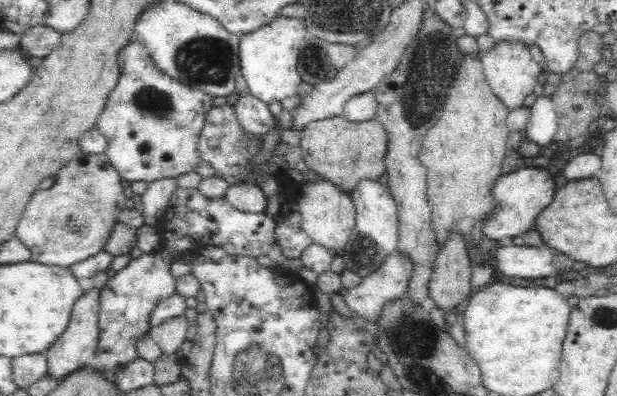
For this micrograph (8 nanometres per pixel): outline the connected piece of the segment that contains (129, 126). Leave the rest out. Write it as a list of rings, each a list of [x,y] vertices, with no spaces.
[[[137,39],[131,40],[129,44],[126,44],[121,52],[118,54],[119,56],[119,74],[117,86],[113,90],[111,90],[111,94],[107,96],[107,102],[105,104],[105,108],[103,108],[103,113],[96,121],[96,129],[105,136],[107,139],[108,145],[104,150],[104,153],[107,155],[108,161],[111,163],[121,179],[130,182],[137,182],[141,180],[148,184],[149,182],[155,182],[155,180],[159,180],[159,178],[175,178],[179,177],[181,174],[185,174],[185,172],[191,172],[191,170],[196,170],[201,163],[201,153],[199,153],[199,136],[201,136],[201,130],[203,130],[203,124],[205,124],[205,119],[207,112],[214,108],[215,104],[219,101],[215,96],[211,94],[205,94],[200,90],[197,90],[191,85],[184,84],[179,80],[176,80],[174,77],[168,76],[164,74],[156,65],[155,62],[151,59],[151,53],[146,49],[143,44],[140,44]]]

